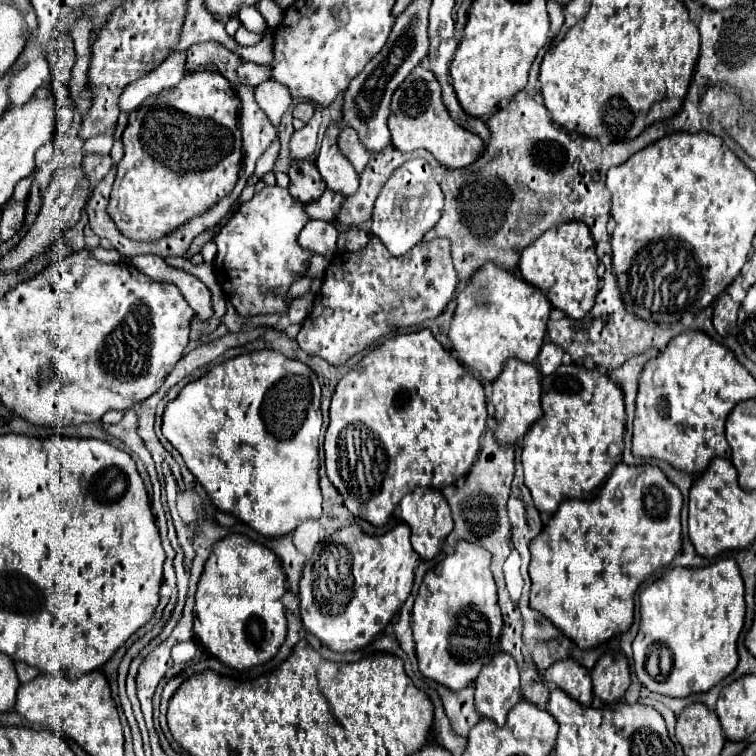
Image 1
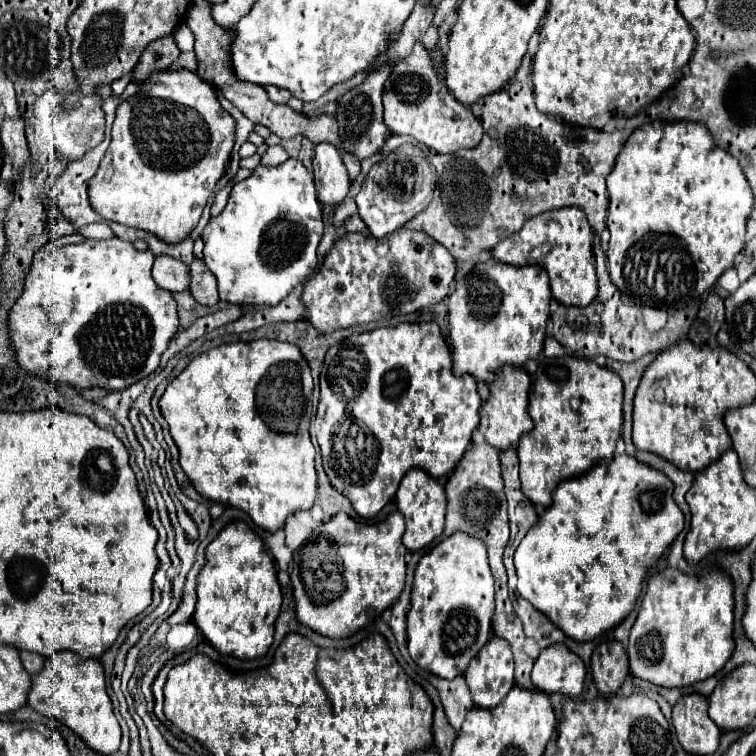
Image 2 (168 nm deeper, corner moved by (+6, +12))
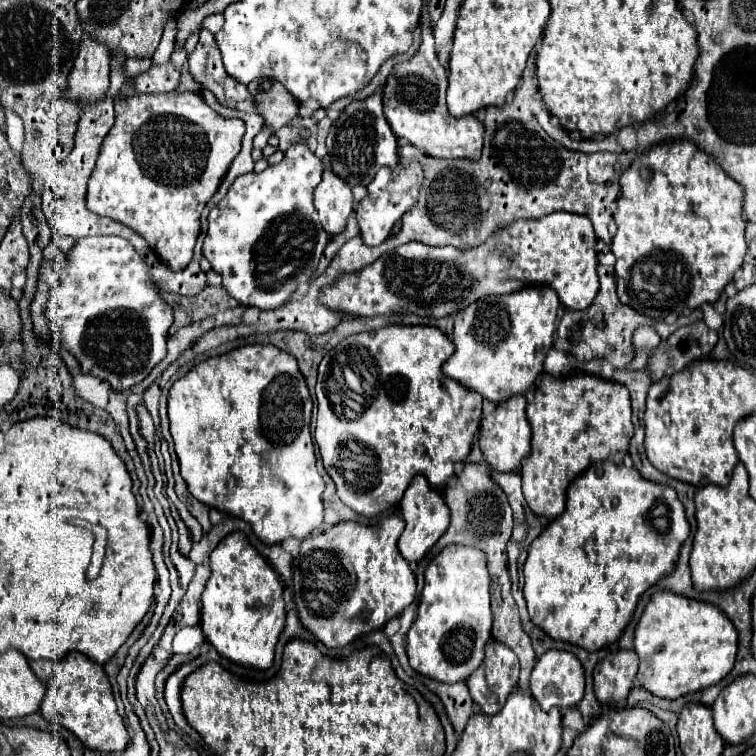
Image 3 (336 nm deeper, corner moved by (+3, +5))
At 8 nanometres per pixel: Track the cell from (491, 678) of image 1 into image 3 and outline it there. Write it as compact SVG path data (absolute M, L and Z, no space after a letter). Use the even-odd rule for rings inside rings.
M490 641L484 663L466 681L480 711L494 715L504 707L506 697L518 683L518 671L520 665L514 651L498 641Z

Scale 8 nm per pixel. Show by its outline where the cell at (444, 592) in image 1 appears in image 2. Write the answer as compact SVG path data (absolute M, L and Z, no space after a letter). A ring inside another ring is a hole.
M455 532L425 552L415 568L411 610L407 614L407 648L413 662L431 674L437 674L439 678L451 680L453 676L461 676L471 658L477 656L477 652L491 638L493 608L493 574L489 570L485 544L465 532Z

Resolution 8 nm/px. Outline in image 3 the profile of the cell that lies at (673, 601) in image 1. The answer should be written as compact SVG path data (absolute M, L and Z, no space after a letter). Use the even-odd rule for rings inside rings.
M658 591L650 597L634 637L634 651L640 657L638 683L650 693L666 699L678 699L680 695L702 691L706 687L716 685L722 677L726 677L736 661L738 653L738 631L732 621L712 603L696 601L672 591Z

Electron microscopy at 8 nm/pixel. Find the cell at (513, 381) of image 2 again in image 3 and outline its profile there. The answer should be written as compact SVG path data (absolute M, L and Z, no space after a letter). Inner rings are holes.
M512 395L510 399L496 405L496 409L482 419L478 443L482 449L484 459L490 463L496 471L518 471L522 459L530 451L530 439L532 439L532 427L526 417L526 397L524 395Z

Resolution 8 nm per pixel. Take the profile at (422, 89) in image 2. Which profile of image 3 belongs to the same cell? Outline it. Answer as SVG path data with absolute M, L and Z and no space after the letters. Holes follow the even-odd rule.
M428 1L422 3L422 43L410 61L396 63L384 85L384 115L396 137L406 139L410 145L422 149L430 157L438 159L478 159L484 143L484 125L474 115L460 119L452 117L446 107L446 69L438 63L434 51L434 35L428 13Z

